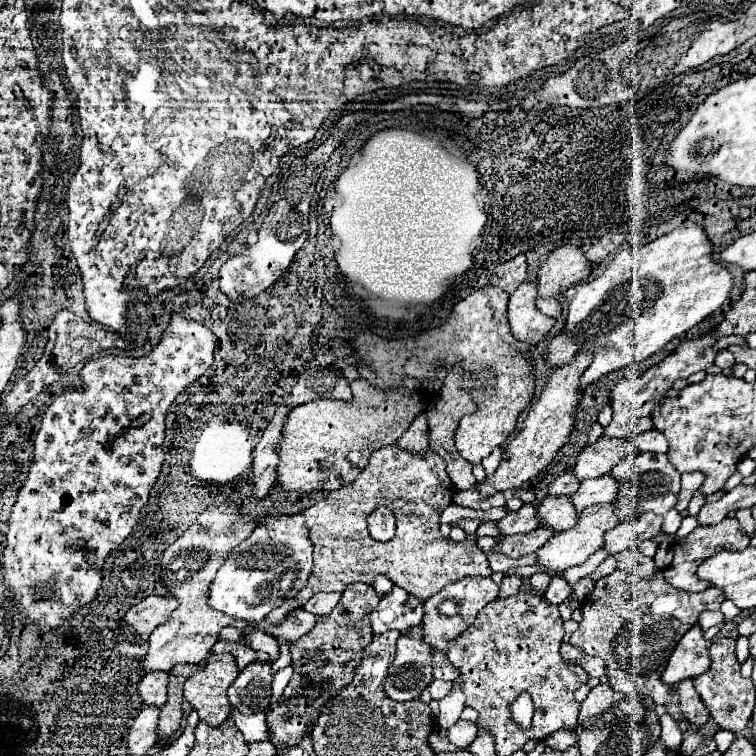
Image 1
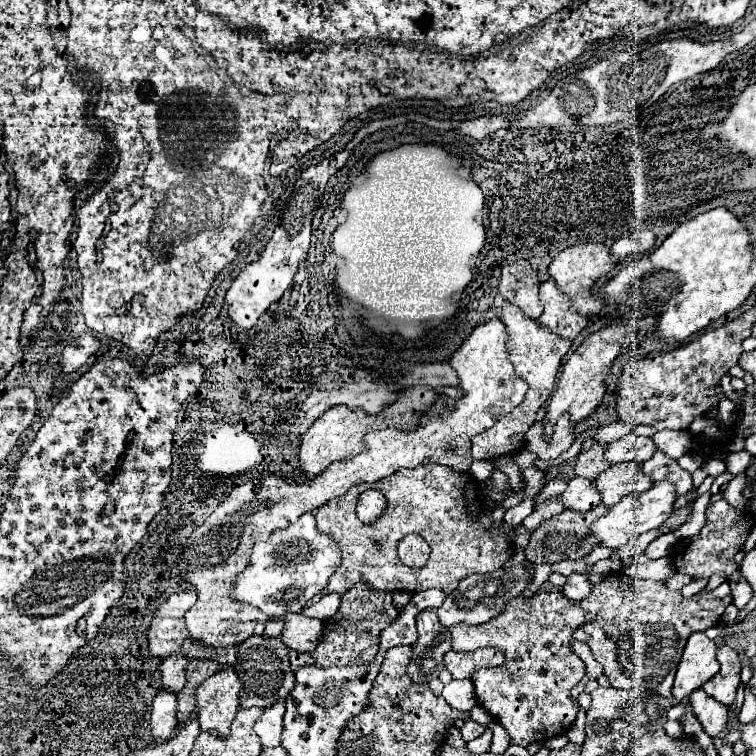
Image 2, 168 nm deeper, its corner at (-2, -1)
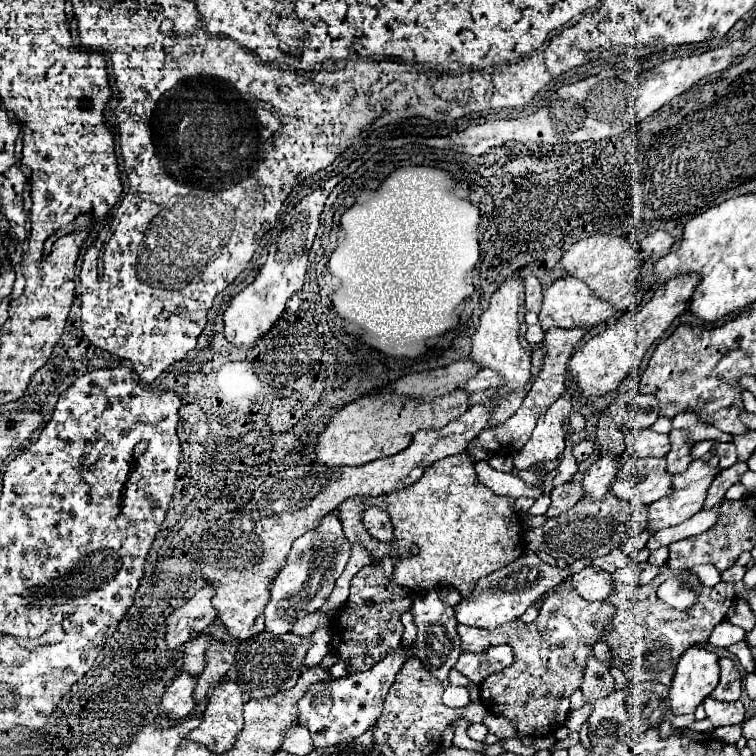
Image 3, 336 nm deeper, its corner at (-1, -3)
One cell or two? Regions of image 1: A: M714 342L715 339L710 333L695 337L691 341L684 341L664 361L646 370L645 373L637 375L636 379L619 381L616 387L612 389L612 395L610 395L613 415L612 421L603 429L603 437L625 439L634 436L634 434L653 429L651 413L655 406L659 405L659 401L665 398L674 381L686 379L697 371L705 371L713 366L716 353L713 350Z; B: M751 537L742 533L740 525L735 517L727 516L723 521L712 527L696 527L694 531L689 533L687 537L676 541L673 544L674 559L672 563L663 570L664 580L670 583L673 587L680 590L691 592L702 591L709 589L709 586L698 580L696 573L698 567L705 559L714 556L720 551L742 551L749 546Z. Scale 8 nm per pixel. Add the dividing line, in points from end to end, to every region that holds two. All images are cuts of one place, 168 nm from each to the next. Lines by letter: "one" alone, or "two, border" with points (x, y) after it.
A: one
B: one

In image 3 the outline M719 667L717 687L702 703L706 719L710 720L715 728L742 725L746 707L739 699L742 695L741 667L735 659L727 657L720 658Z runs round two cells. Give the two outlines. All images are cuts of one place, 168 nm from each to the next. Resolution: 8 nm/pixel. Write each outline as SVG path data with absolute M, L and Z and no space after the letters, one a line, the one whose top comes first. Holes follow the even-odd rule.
M720 658L720 677L710 697L719 702L736 702L742 695L741 667L732 658Z
M711 697L705 698L702 703L706 719L713 723L715 728L722 726L742 725L746 707L741 700L736 702L719 702Z

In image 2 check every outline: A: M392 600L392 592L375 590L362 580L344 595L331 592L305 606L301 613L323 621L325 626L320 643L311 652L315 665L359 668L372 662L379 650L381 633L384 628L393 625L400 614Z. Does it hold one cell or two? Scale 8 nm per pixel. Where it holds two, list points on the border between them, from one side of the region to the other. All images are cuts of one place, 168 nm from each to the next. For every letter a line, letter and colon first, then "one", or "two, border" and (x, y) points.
A: two, border (342, 595), (335, 612), (323, 621)

